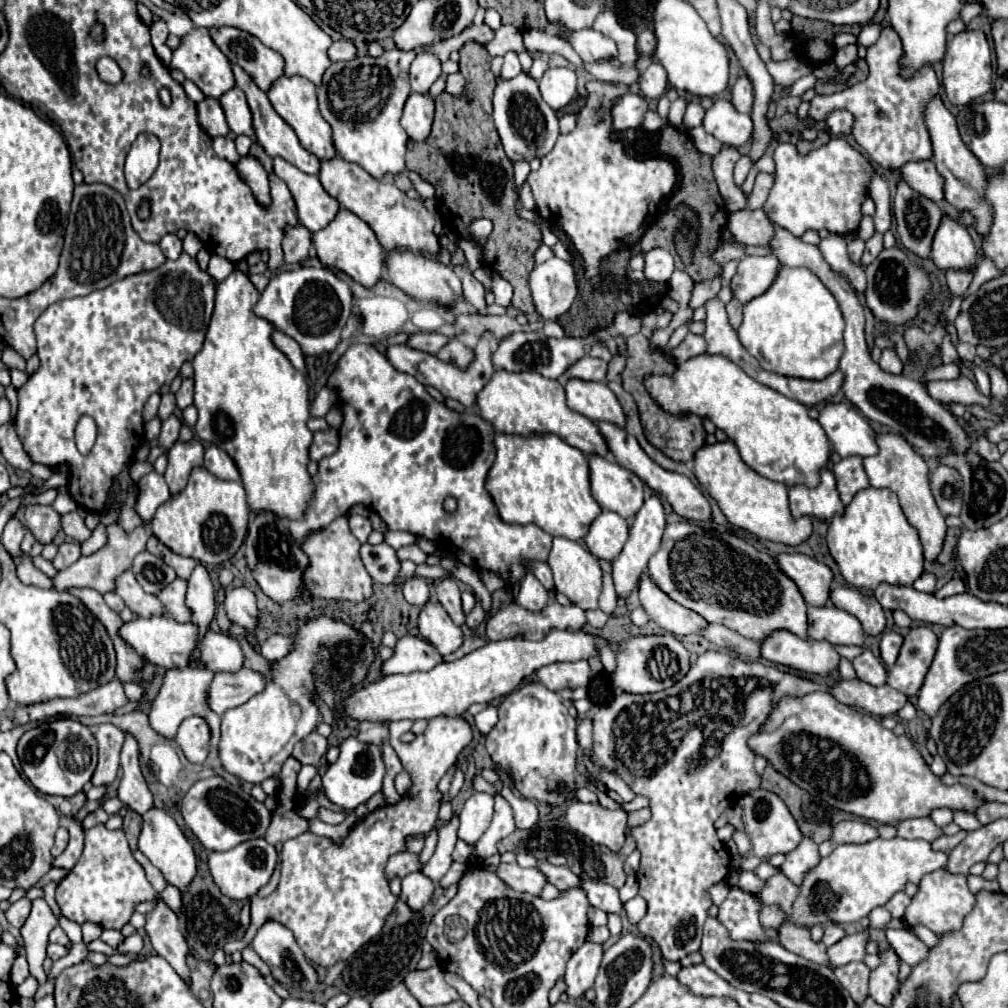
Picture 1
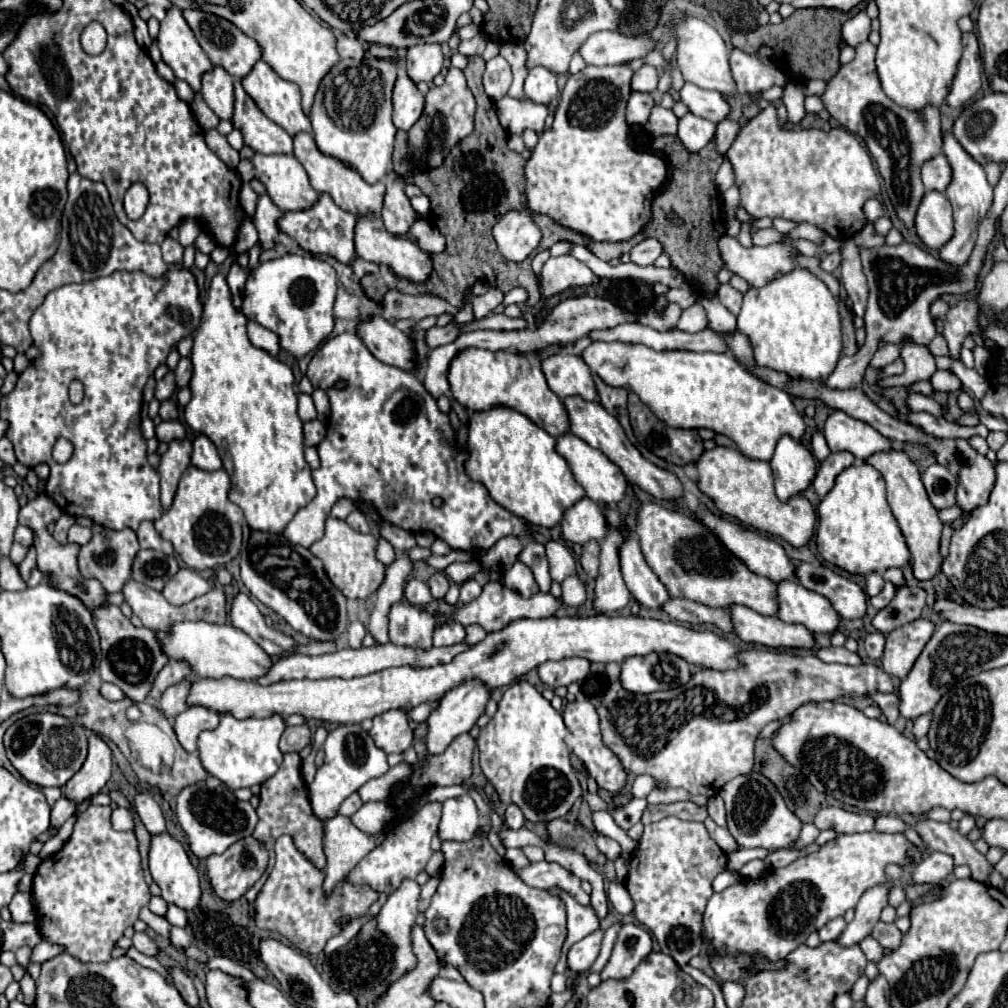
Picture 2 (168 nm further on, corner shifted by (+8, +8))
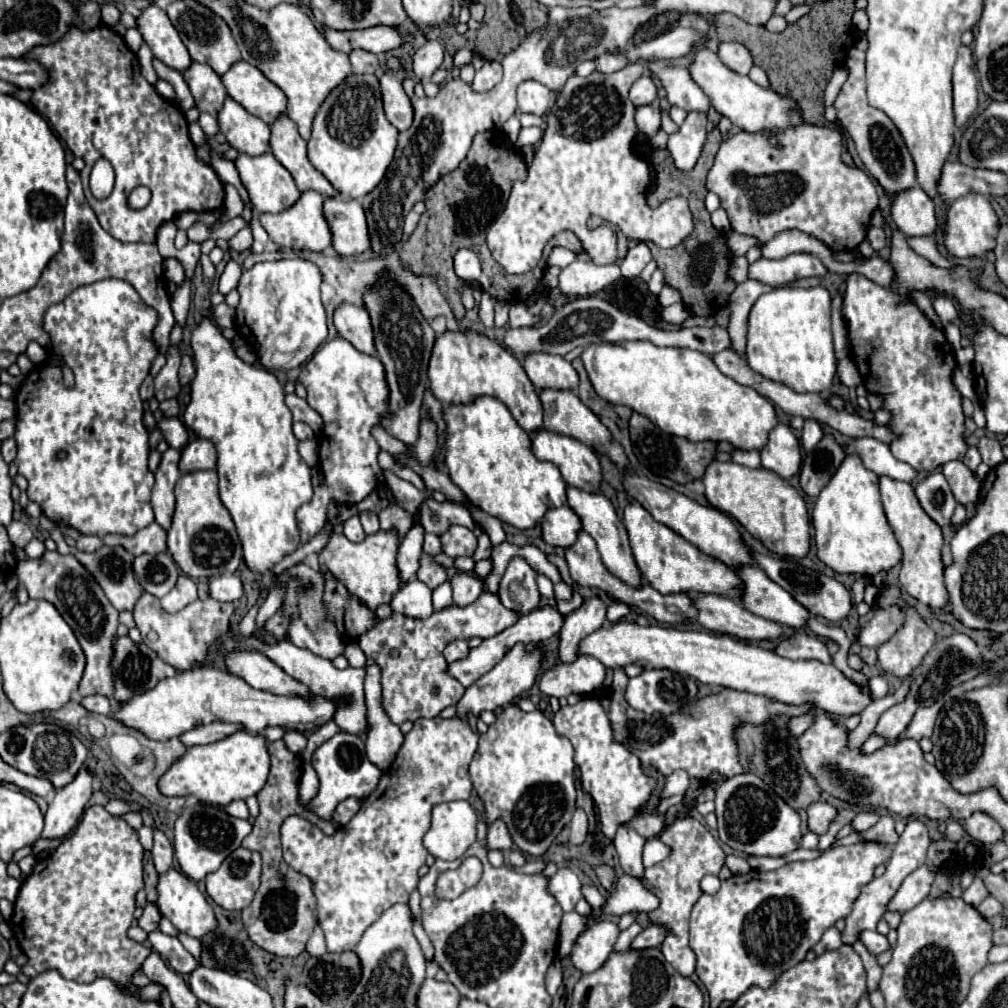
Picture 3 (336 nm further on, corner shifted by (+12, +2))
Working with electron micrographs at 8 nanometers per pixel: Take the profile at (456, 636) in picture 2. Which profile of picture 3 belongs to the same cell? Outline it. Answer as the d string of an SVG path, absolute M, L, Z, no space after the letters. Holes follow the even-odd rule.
M457 640L457 642L451 642L445 650L443 650L443 656L445 656L445 660L451 664L451 662L455 662L455 660L461 660L461 658L465 658L469 654L469 644L465 642L465 640Z

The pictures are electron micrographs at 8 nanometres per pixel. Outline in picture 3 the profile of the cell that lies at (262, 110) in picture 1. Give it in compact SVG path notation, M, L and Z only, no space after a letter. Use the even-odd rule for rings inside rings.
M225 98L217 120L219 130L237 152L259 156L269 150L269 126L249 114L241 104L233 102L233 98Z

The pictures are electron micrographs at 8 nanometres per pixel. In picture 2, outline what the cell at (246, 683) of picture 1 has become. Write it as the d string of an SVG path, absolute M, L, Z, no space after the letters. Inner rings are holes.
M393 642L387 644L375 644L371 648L361 648L361 650L353 650L353 648L345 648L345 650L337 650L333 654L321 654L321 656L301 656L301 654L293 654L285 660L273 662L271 668L267 670L267 674L259 676L255 682L261 686L269 686L281 680L291 680L291 678L309 678L309 680L317 680L317 678L331 678L331 676L339 676L339 678L355 678L355 676L367 676L385 668L393 668L393 666L433 666L433 664L445 664L449 660L453 660L453 656L457 656L457 652L463 652L465 648L469 648L467 644L453 644L453 646L445 646L445 648L411 648L411 646L395 646Z

